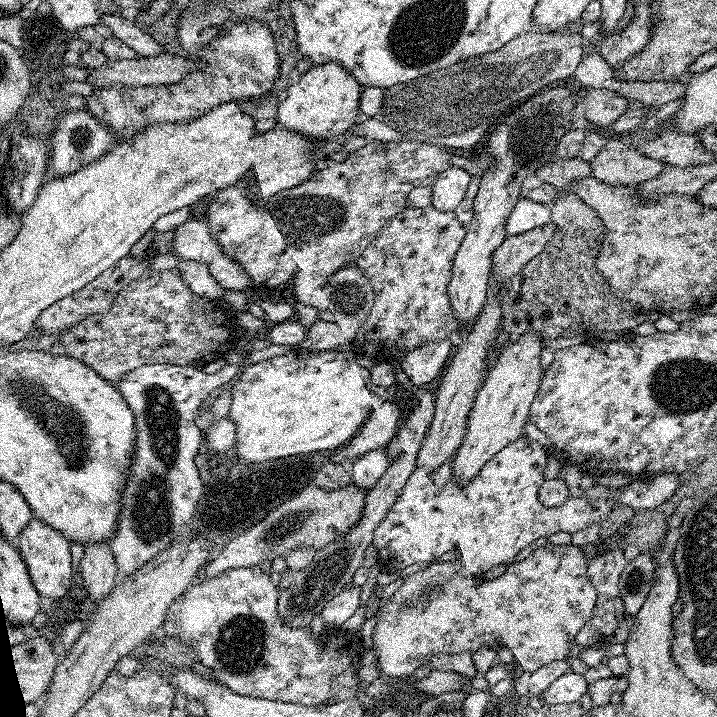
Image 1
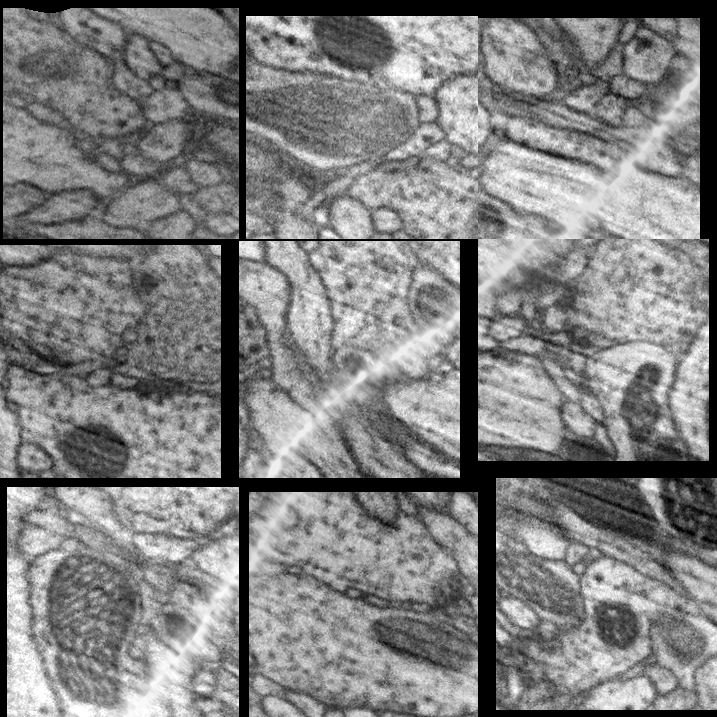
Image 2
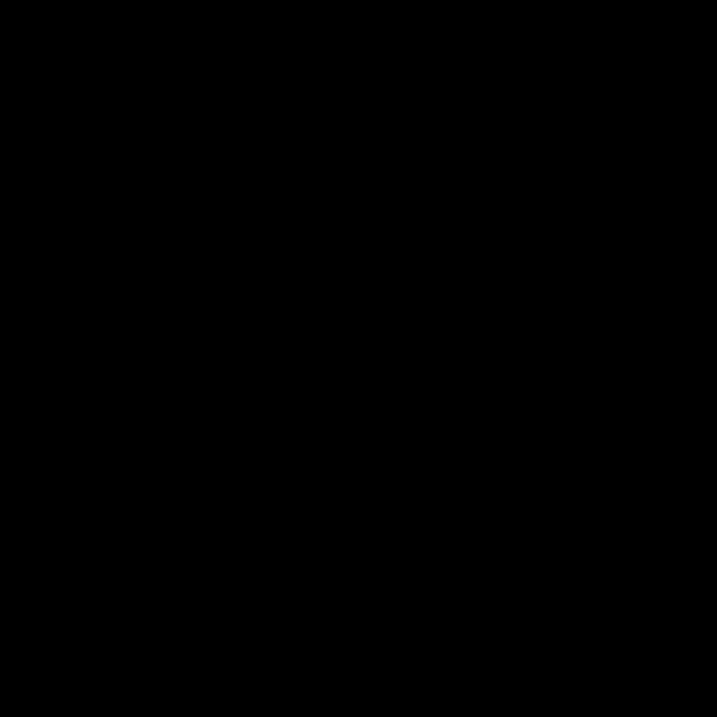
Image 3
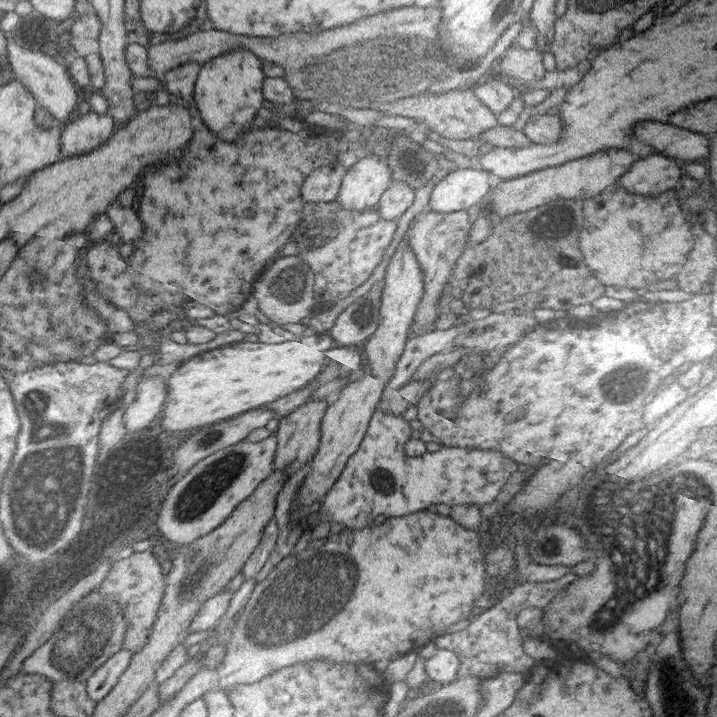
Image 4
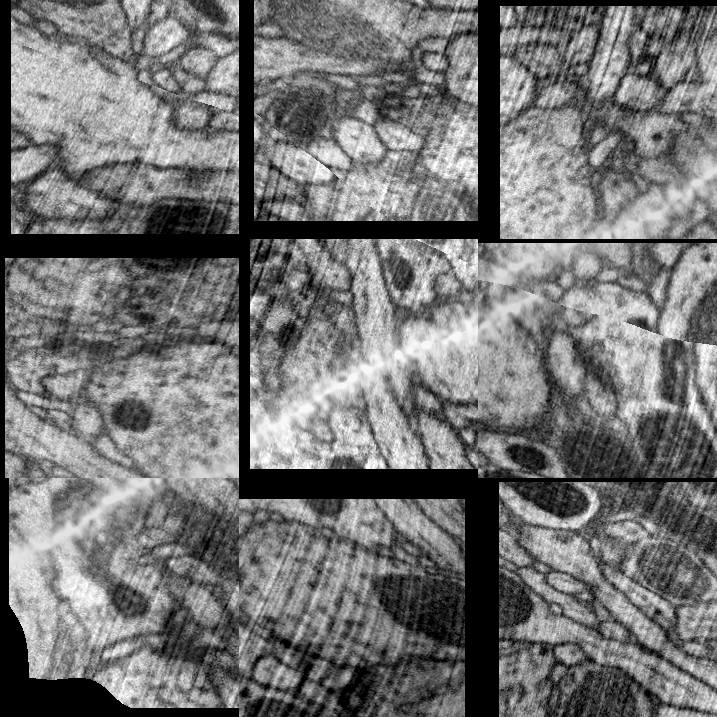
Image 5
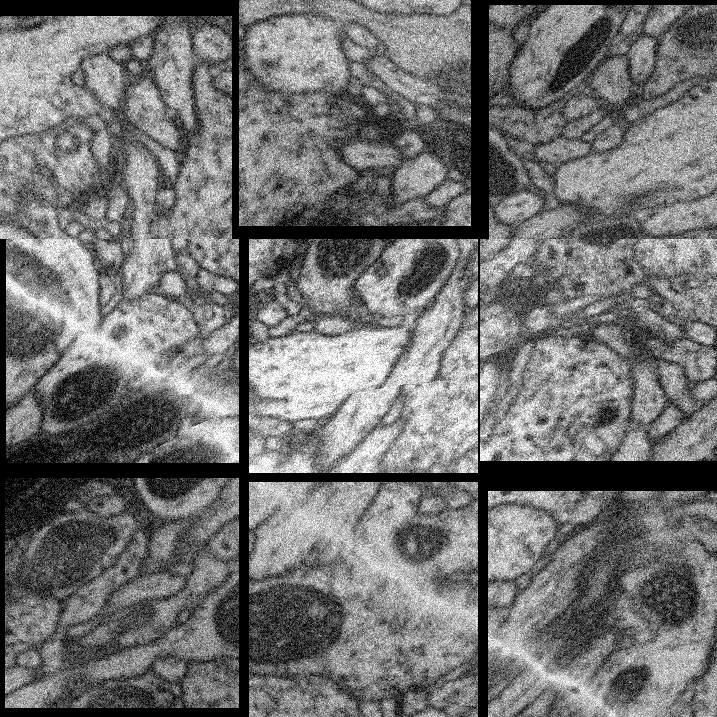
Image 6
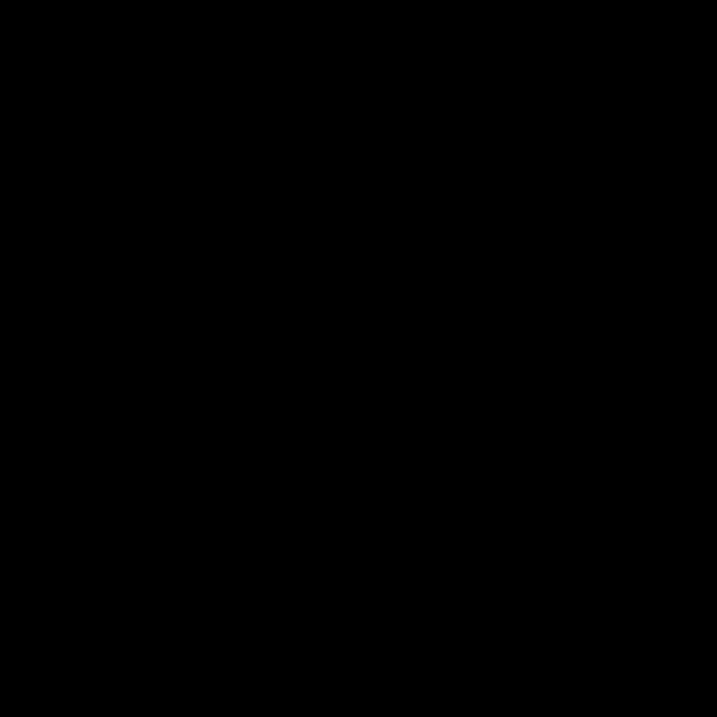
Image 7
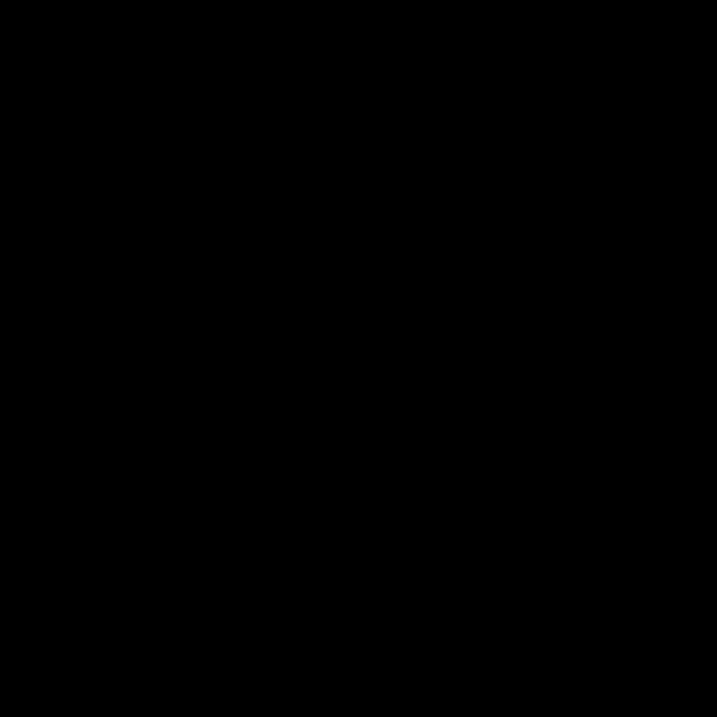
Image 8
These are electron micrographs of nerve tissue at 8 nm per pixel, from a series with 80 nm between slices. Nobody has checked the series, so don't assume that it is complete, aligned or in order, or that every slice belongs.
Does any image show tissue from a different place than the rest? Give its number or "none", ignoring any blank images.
none

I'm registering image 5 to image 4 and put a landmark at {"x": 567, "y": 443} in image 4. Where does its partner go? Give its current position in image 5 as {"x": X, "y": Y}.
{"x": 191, "y": 455}

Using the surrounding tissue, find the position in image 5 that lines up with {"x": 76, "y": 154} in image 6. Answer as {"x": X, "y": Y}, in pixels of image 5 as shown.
{"x": 695, "y": 145}

